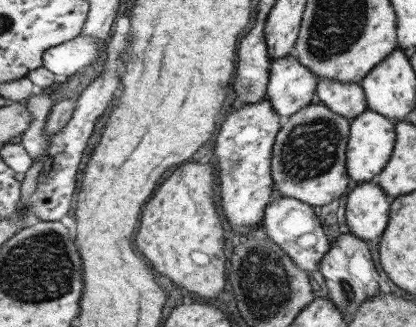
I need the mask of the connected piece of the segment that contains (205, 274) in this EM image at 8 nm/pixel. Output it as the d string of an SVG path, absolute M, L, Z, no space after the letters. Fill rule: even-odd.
M183 163L177 167L155 189L155 193L145 203L141 212L139 229L134 235L135 251L139 253L147 263L161 275L167 277L172 283L183 287L185 291L203 297L213 299L225 285L225 255L223 254L223 221L217 213L217 206L213 201L213 165L205 163Z

